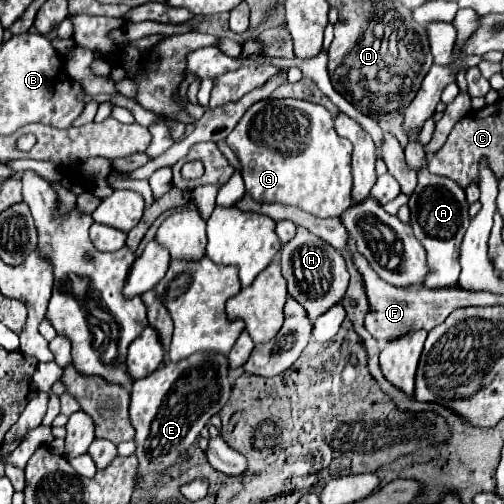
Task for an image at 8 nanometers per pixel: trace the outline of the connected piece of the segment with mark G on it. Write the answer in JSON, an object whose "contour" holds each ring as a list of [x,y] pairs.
{"contour":[[[262,99],[244,113],[244,117],[238,121],[238,125],[228,135],[226,141],[242,163],[242,177],[246,183],[246,191],[254,199],[262,203],[294,205],[316,217],[340,217],[342,211],[350,207],[352,147],[348,139],[338,137],[338,133],[334,131],[334,117],[326,107],[300,99]]]}

